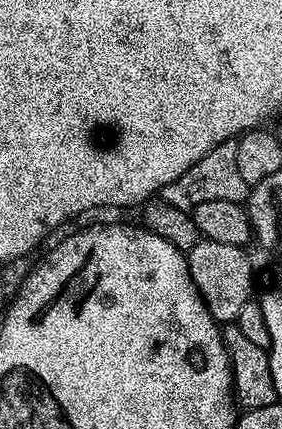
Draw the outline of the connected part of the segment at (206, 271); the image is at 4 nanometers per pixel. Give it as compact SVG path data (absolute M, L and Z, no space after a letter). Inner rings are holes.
M200 238L199 243L186 252L193 285L203 298L203 304L207 306L211 316L220 325L236 322L241 309L245 309L245 305L252 302L251 259L247 253L237 245L225 245L221 241L209 241L205 238Z

